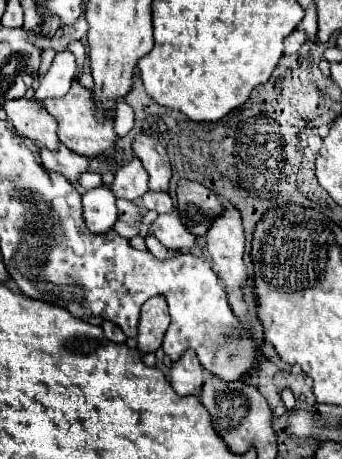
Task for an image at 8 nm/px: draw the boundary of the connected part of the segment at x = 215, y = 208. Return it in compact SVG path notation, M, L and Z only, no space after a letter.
M182 179L178 183L178 215L192 235L204 237L210 221L224 209L220 199L200 183Z

